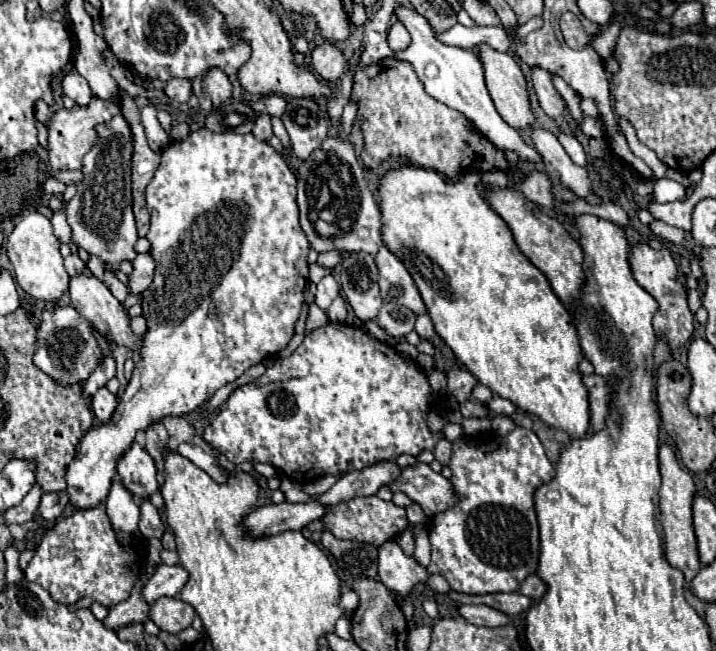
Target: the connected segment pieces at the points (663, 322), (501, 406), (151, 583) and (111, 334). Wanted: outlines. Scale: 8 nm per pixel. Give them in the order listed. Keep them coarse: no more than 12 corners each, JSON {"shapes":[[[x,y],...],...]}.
{"shapes":[[[629,248],[635,280],[659,302],[671,350],[693,336],[687,288],[667,248]],[[497,396],[487,404],[497,414],[513,414],[517,410],[509,400]],[[181,564],[161,566],[145,582],[147,604],[175,598],[185,586]],[[73,276],[73,308],[109,342],[139,352],[123,304],[95,276]]]}

